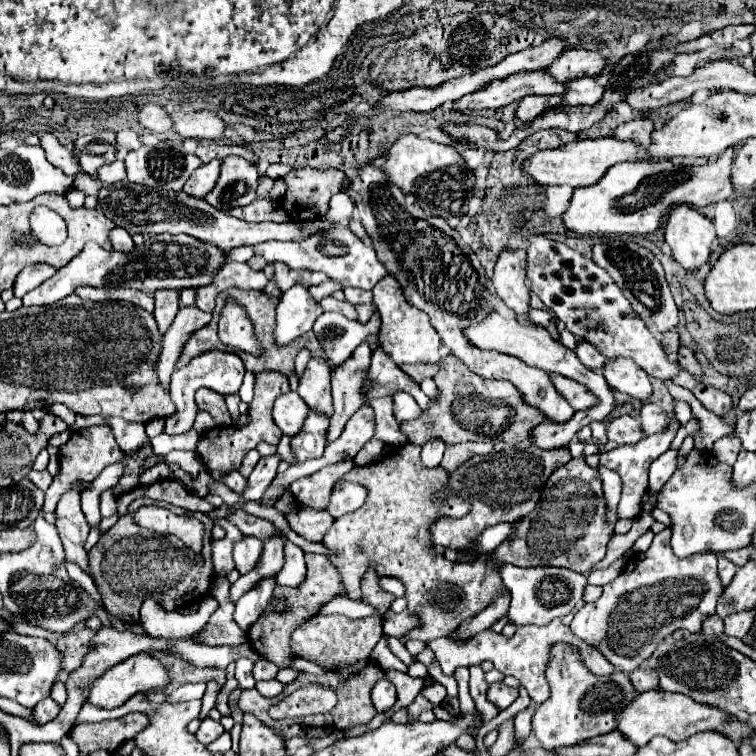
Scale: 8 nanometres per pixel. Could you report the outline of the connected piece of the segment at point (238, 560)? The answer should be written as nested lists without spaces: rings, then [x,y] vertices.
[[[242,536],[242,540],[236,540],[234,554],[232,554],[236,570],[240,574],[252,570],[260,558],[260,552],[262,552],[262,542],[256,540],[254,536]]]

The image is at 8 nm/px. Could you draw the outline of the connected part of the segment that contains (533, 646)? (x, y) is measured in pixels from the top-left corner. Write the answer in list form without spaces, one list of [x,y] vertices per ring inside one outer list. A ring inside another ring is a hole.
[[[560,618],[552,620],[546,626],[520,626],[512,638],[506,638],[494,630],[484,630],[484,632],[476,634],[474,640],[464,640],[464,642],[456,642],[452,638],[436,638],[436,640],[428,642],[428,648],[436,654],[440,668],[446,676],[452,676],[458,666],[472,666],[472,664],[482,664],[484,660],[490,660],[498,672],[518,678],[520,684],[528,690],[530,698],[536,704],[542,704],[546,700],[546,688],[548,688],[546,676],[542,676],[542,672],[546,670],[546,656],[552,652],[552,646],[556,642],[568,642],[574,648],[578,648],[582,652],[584,664],[588,666],[588,670],[594,676],[604,676],[604,674],[614,672],[614,666],[608,660],[604,660],[604,656],[598,650],[590,648],[584,640],[576,638],[570,632],[570,628],[562,624]]]

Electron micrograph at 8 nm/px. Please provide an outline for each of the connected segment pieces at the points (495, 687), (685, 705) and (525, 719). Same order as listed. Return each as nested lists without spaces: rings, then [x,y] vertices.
[[[502,682],[490,684],[490,688],[488,688],[488,700],[492,704],[496,704],[500,710],[508,708],[516,698],[518,698],[518,688],[508,688]]]
[[[648,690],[644,694],[638,694],[632,700],[632,704],[628,704],[620,714],[616,714],[616,730],[636,746],[648,744],[650,738],[654,738],[654,736],[666,736],[672,742],[678,742],[678,740],[686,740],[688,736],[702,732],[702,730],[722,732],[728,738],[732,736],[732,740],[738,744],[742,738],[750,736],[750,732],[752,732],[750,724],[738,722],[718,708],[698,704],[684,694],[674,694],[674,692],[664,692],[664,690]]]
[[[532,706],[518,712],[518,716],[516,716],[516,744],[524,744],[526,738],[530,736],[530,732],[532,732],[532,726],[530,726],[532,714],[534,714]]]

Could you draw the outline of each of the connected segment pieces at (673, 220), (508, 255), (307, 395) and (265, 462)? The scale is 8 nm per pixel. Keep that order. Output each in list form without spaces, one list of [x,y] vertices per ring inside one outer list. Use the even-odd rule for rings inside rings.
[[[686,204],[672,208],[666,222],[666,242],[680,266],[686,270],[706,266],[714,238],[714,224],[706,216]]]
[[[502,250],[500,256],[498,256],[498,262],[496,262],[496,268],[494,268],[494,286],[498,290],[498,296],[502,298],[502,302],[512,308],[518,316],[522,316],[524,320],[528,320],[528,288],[524,284],[526,280],[526,252],[524,250]]]
[[[312,358],[306,366],[306,370],[300,376],[298,394],[300,398],[316,412],[322,412],[326,416],[332,414],[332,394],[330,394],[330,378],[332,370],[324,360]]]
[[[272,454],[272,456],[262,456],[260,462],[256,464],[256,468],[252,470],[252,474],[248,476],[248,488],[246,492],[242,494],[244,500],[254,500],[254,502],[260,502],[266,488],[272,484],[274,476],[276,476],[276,470],[278,470],[278,464],[282,462],[280,454]]]

